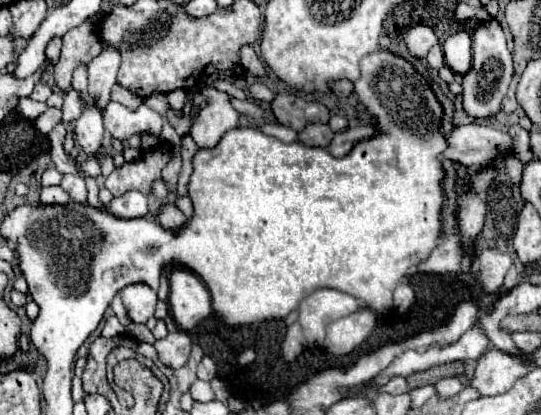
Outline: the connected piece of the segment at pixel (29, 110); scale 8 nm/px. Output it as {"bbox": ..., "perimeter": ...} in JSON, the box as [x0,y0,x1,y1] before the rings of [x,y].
{"bbox":[16,100,48,118],"perimeter":[[[18,100],[16,104],[18,114],[22,114],[24,118],[38,118],[40,114],[44,114],[48,110],[46,102],[36,102],[36,100]]]}

